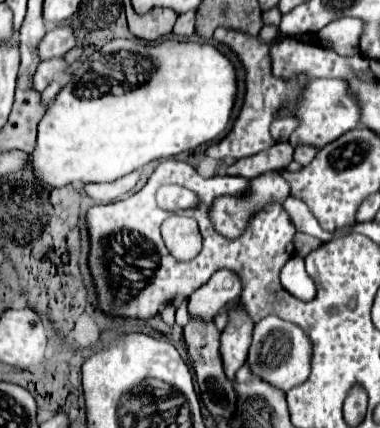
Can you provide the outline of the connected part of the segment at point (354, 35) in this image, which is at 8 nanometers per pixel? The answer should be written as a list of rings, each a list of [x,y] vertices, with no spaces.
[[[353,17],[338,18],[321,31],[309,35],[311,41],[319,41],[325,43],[329,41],[331,47],[339,53],[339,55],[355,55],[359,53],[359,33],[363,29],[363,21],[353,19]]]

